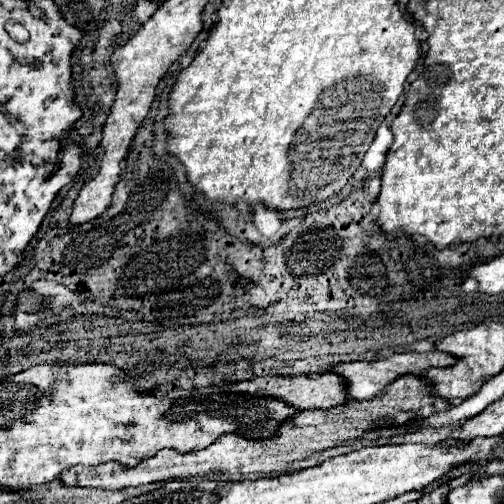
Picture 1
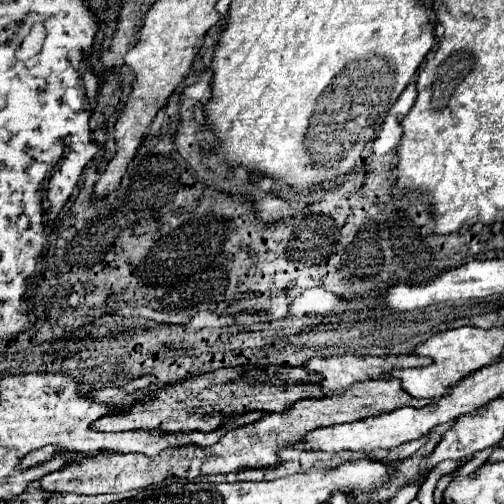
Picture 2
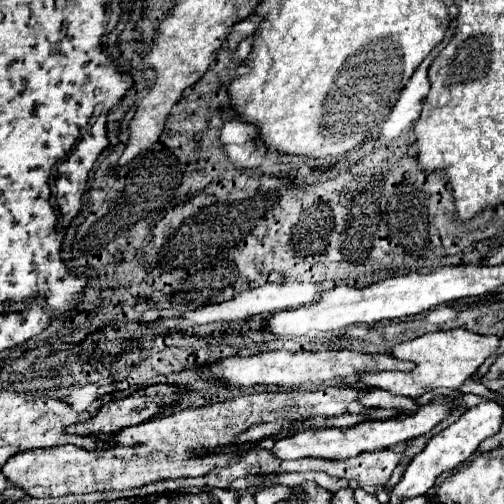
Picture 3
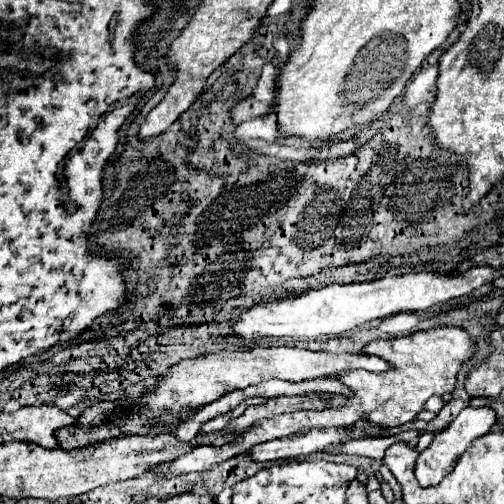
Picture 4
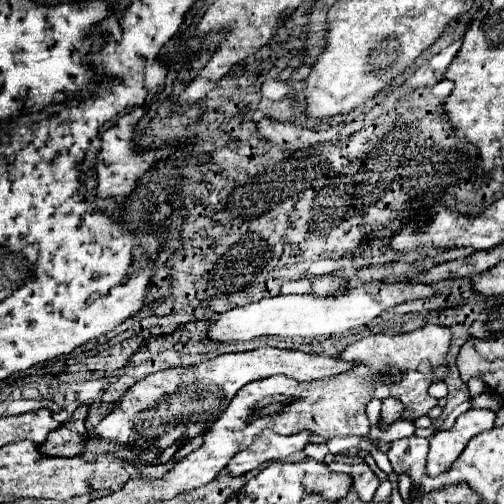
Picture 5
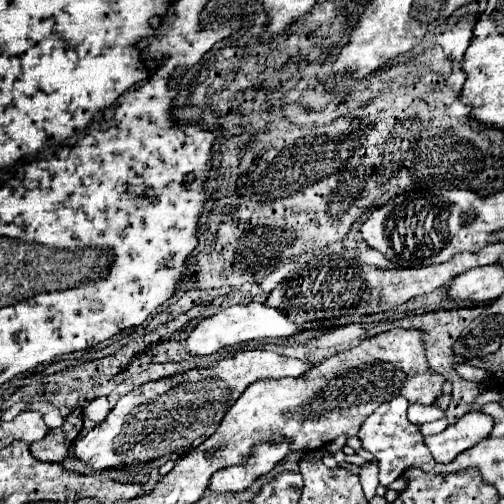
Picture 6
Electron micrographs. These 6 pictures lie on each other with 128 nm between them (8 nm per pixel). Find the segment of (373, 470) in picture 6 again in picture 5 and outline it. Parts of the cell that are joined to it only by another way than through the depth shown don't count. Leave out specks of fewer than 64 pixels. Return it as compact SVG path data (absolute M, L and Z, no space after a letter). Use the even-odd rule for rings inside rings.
M334 461L328 465L332 472L340 472L350 474L354 478L352 490L360 496L360 500L364 502L372 502L372 496L378 488L378 478L374 476L374 472L370 470L368 464L347 465Z

